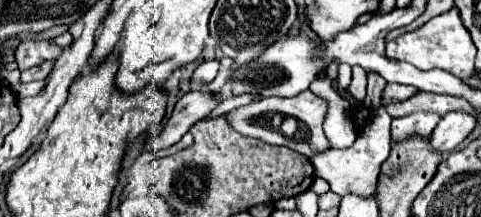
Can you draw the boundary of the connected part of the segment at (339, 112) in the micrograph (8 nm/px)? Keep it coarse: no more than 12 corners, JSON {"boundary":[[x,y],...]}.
{"boundary":[[336,63],[326,79],[309,89],[328,103],[324,135],[336,149],[346,149],[358,135],[348,101],[331,86]]}

